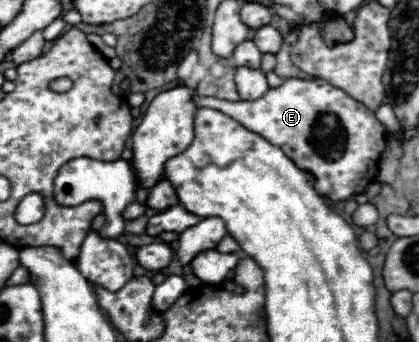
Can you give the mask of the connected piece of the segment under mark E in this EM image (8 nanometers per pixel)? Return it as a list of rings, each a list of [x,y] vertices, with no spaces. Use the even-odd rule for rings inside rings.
[[[285,78],[281,86],[269,88],[265,96],[253,102],[245,102],[245,100],[227,102],[227,100],[219,100],[213,96],[199,96],[199,94],[193,94],[193,102],[197,106],[217,108],[229,114],[251,132],[257,132],[259,136],[267,138],[271,144],[279,146],[299,168],[305,168],[315,176],[317,180],[315,190],[321,196],[329,196],[329,200],[333,202],[347,200],[349,196],[363,192],[369,180],[373,180],[377,174],[377,160],[381,156],[381,148],[385,148],[383,124],[377,120],[373,110],[359,104],[343,90],[333,88],[325,80]],[[325,112],[335,114],[343,130],[335,130],[329,140],[321,140],[317,150],[313,146],[311,132],[315,120]]]

